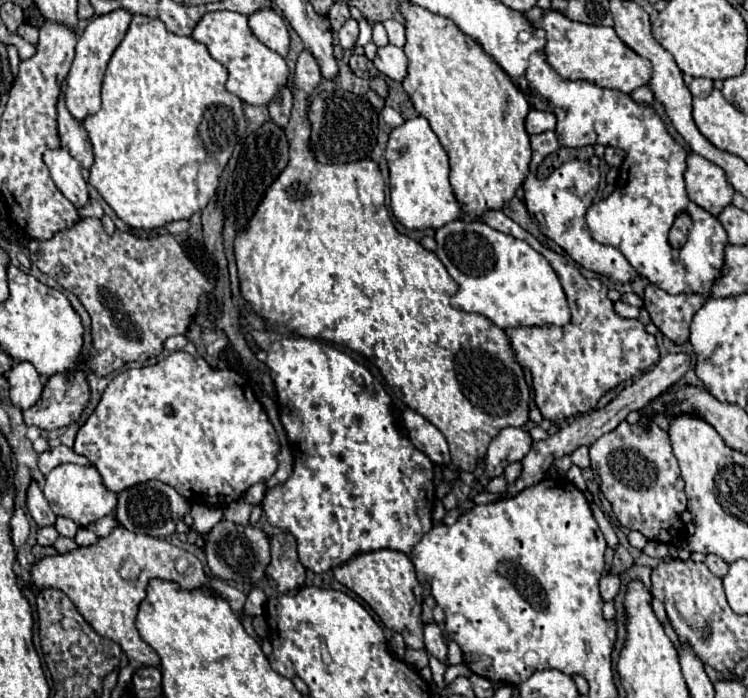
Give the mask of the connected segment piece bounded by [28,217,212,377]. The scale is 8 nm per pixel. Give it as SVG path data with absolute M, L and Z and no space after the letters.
M84 217L72 229L60 231L48 241L30 241L28 249L32 265L54 277L68 291L76 293L90 313L94 341L90 367L100 377L120 369L124 363L158 357L164 351L164 341L168 337L186 333L198 309L198 297L212 291L210 281L196 269L170 233L160 233L158 237L138 237L116 229L114 237L110 237L100 219Z

